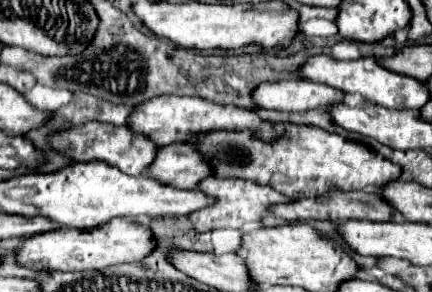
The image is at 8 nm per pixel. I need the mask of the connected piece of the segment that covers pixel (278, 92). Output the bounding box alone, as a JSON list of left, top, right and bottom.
[252,79,342,111]

